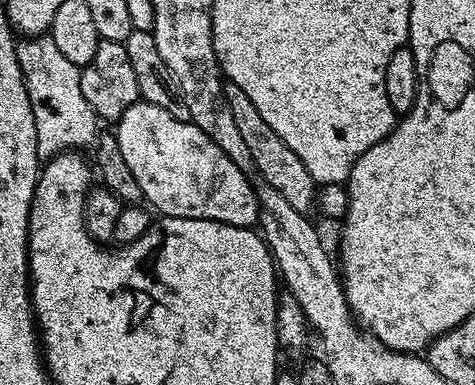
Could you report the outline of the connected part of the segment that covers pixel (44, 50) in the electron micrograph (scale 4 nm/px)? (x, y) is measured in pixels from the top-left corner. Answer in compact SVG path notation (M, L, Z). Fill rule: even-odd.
M48 34L23 37L16 44L16 57L35 116L38 158L48 161L64 151L90 148L99 135L99 120L83 97L80 68L59 52Z

